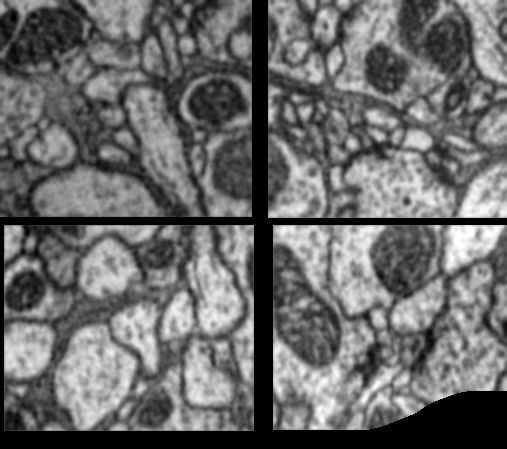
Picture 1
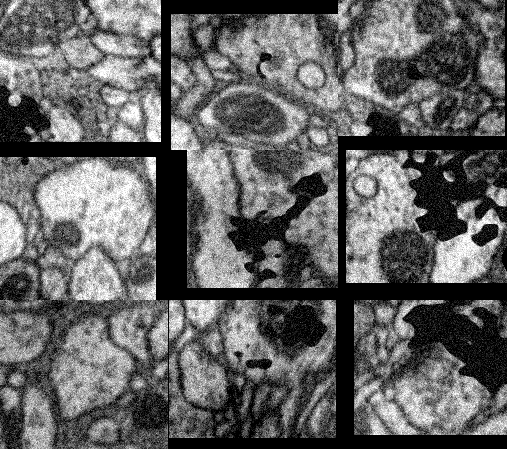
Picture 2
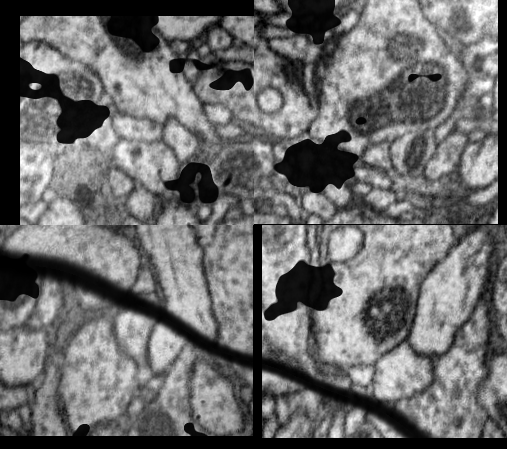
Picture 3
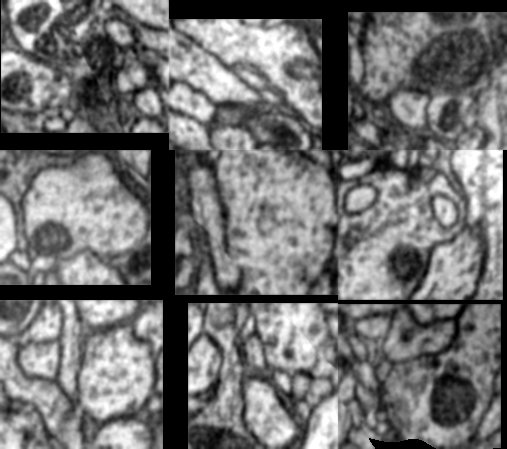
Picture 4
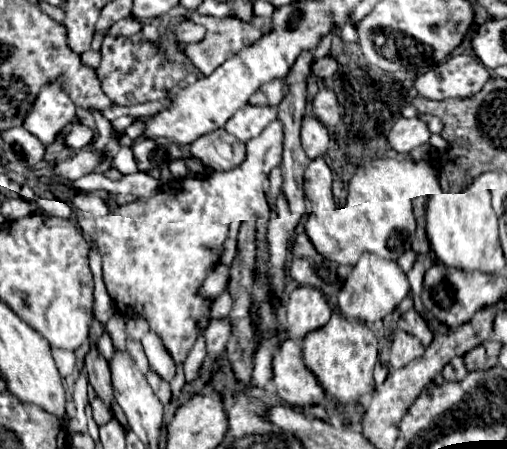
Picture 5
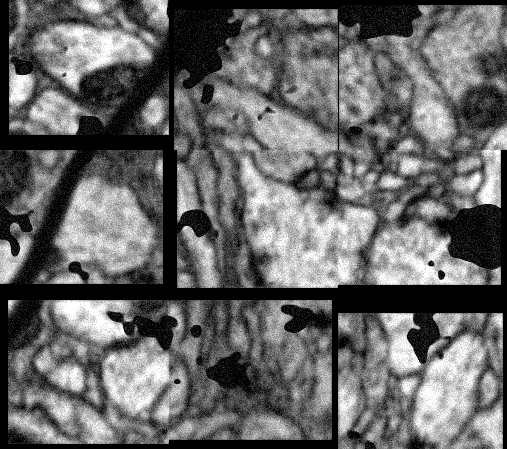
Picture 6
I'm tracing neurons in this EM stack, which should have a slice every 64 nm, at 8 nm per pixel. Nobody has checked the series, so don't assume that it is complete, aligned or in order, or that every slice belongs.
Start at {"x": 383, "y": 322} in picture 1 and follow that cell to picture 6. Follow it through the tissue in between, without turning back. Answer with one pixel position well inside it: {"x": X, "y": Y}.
{"x": 408, "y": 386}

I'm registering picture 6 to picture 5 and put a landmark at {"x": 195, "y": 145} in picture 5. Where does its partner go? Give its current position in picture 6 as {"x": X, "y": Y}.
{"x": 309, "y": 155}

